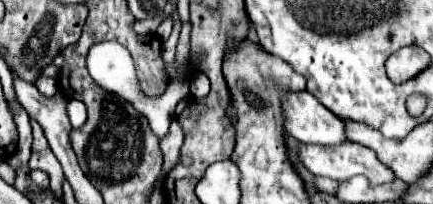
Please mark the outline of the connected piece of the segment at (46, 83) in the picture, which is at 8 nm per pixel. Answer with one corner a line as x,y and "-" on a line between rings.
44,75
36,81
36,87
38,87
38,91
40,91
42,95
46,95
46,97
54,97
56,91
58,91
56,79
52,79
52,77
44,77

